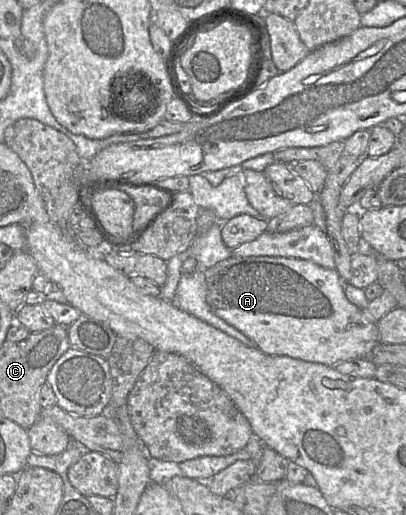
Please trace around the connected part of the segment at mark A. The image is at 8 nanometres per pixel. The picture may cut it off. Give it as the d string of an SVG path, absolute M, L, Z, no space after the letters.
M230 256L229 258L222 260L206 269L205 277L207 282L206 301L212 312L249 337L258 349L268 355L288 356L308 362L335 366L339 362L366 358L372 349L380 343L377 322L369 320L362 309L348 301L343 288L345 283L342 281L336 268L328 269L312 261L300 258L280 256Z

